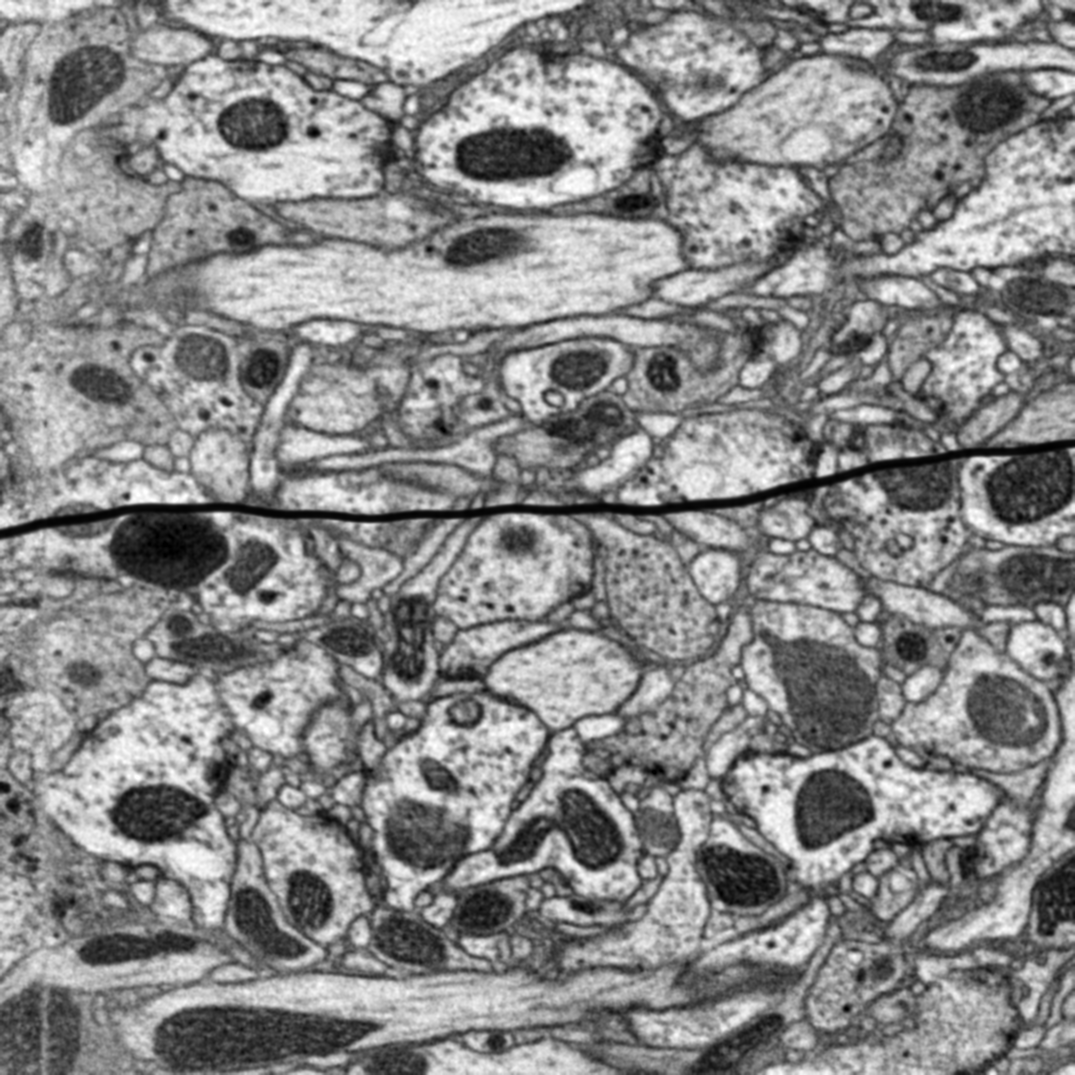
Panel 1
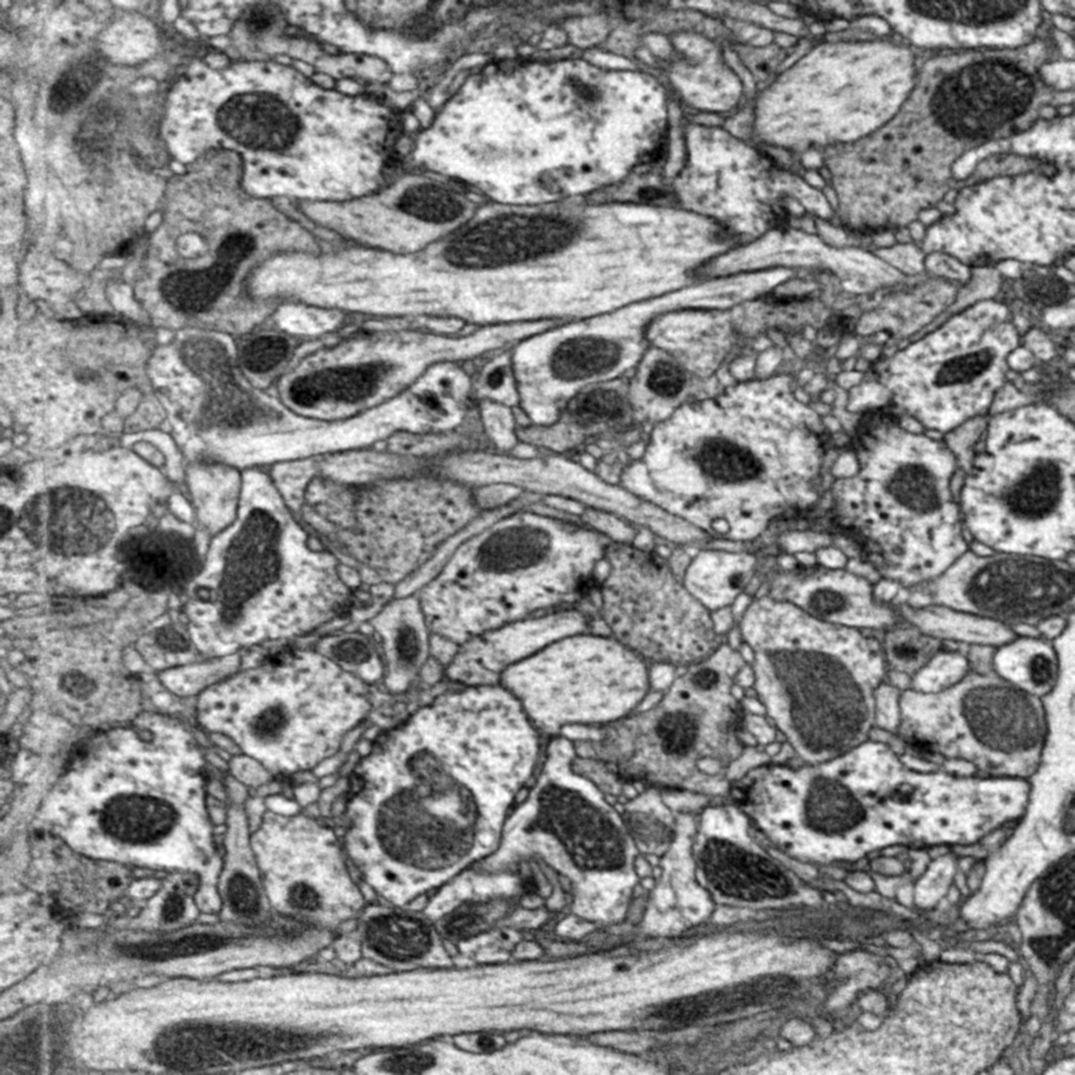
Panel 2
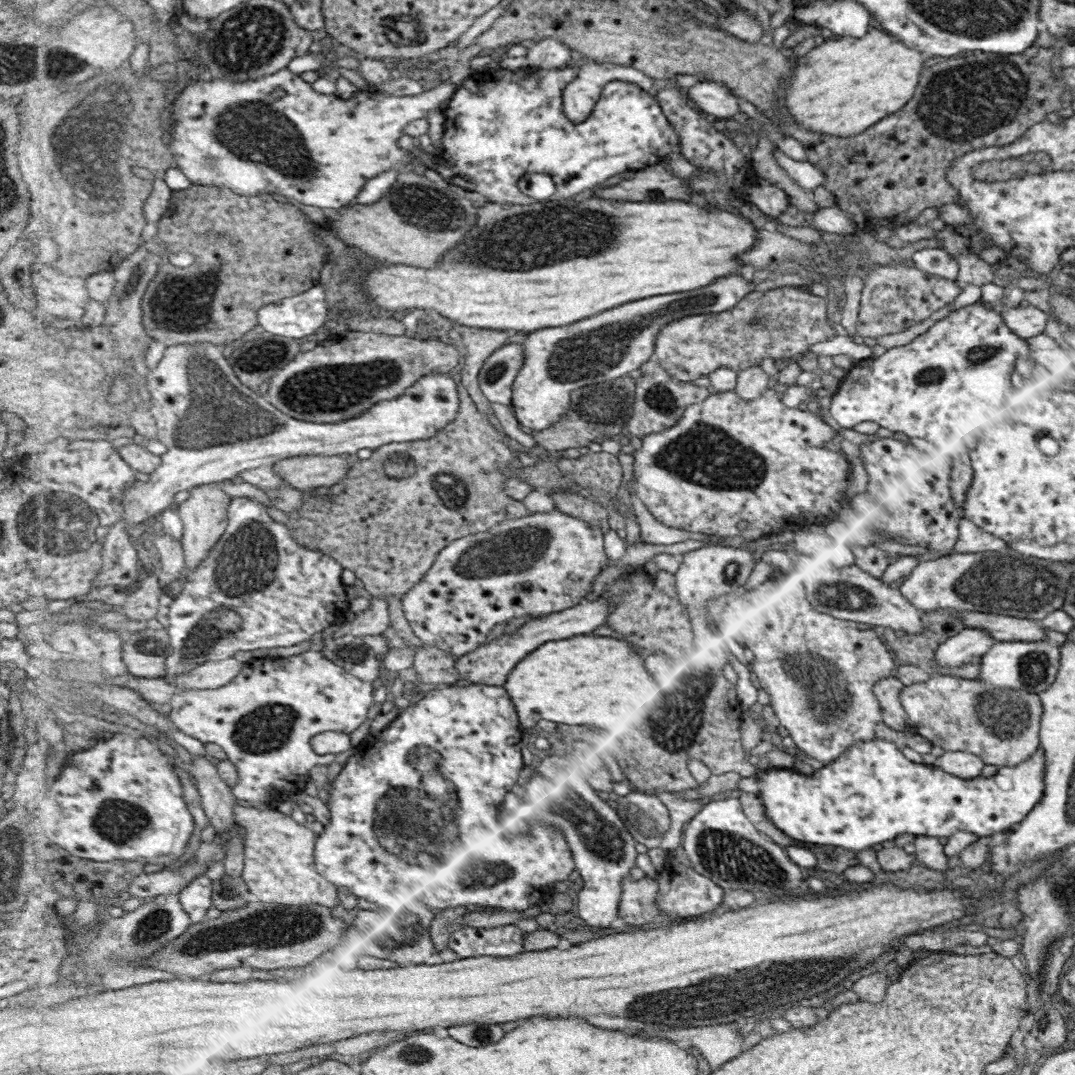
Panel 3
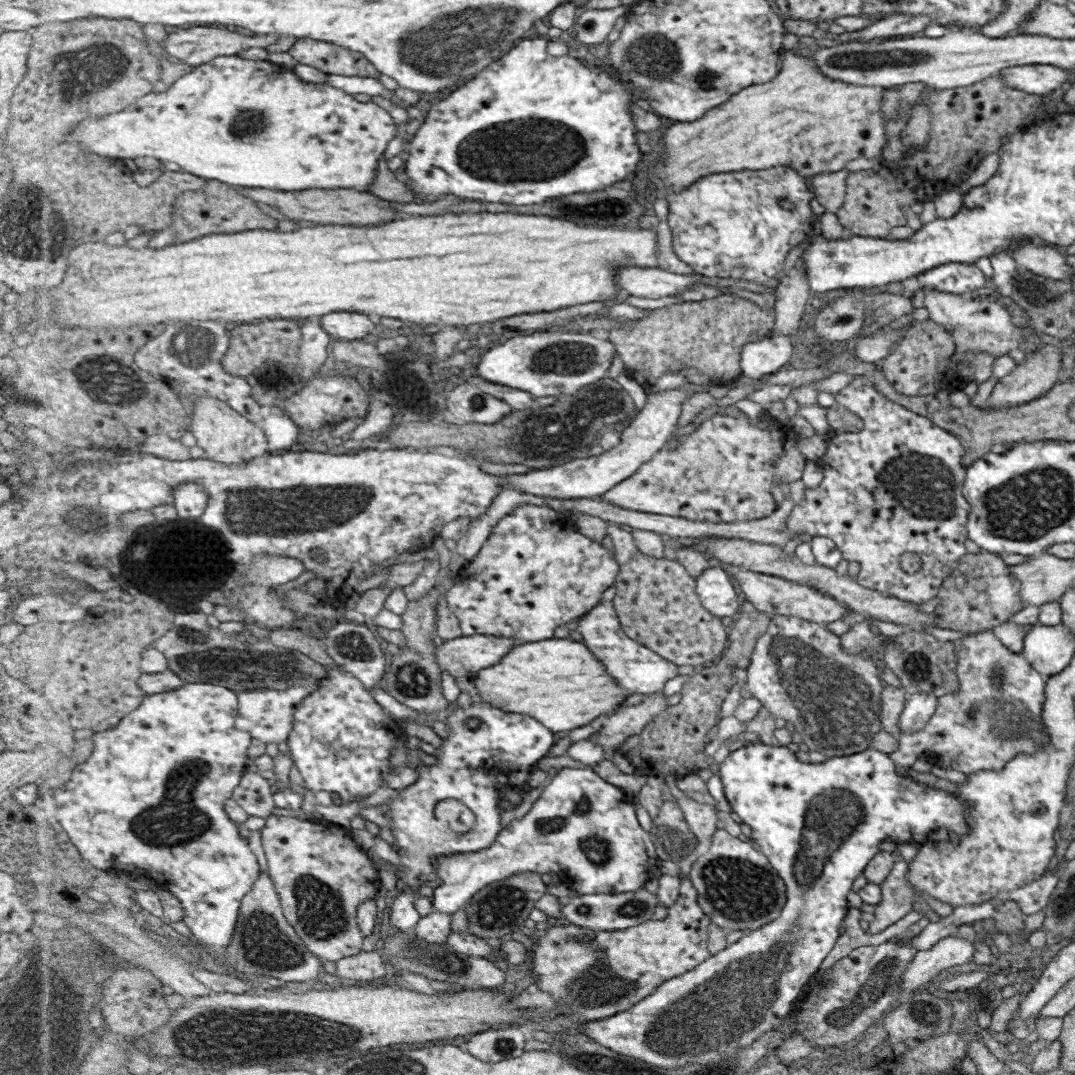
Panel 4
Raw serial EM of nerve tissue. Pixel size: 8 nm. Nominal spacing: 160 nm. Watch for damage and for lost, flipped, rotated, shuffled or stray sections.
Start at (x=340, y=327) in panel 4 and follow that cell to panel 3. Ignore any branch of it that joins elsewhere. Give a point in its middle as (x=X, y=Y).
(x=306, y=315)

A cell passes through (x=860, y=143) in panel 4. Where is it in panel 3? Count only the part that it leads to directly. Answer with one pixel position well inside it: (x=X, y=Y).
(x=841, y=88)

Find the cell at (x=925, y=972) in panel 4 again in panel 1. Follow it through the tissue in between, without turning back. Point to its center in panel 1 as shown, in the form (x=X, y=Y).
(x=1070, y=809)

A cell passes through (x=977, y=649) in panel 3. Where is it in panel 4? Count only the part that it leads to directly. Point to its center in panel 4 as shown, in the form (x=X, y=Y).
(x=920, y=708)

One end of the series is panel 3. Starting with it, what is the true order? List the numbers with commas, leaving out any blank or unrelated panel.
3, 2, 1, 4

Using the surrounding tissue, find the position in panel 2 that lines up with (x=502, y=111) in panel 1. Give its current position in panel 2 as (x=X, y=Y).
(x=502, y=108)

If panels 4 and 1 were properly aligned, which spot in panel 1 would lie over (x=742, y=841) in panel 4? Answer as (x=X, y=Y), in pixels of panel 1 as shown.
(x=742, y=836)

